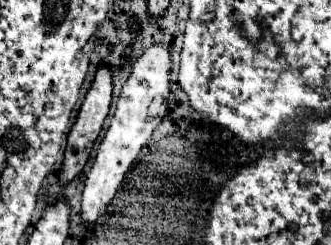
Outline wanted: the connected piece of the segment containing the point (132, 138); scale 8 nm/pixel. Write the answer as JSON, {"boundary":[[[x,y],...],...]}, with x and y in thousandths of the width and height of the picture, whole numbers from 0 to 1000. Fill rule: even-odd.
{"boundary":[[[489,176],[453,184],[405,249],[399,298],[363,371],[356,429],[338,469],[332,518],[320,527],[320,543],[296,592],[284,673],[266,706],[266,731],[260,731],[260,755],[248,780],[248,869],[242,878],[260,918],[278,918],[320,861],[320,837],[350,796],[399,657],[411,649],[411,633],[423,624],[435,584],[453,567],[453,551],[477,518],[477,502],[495,486],[495,469],[508,453],[502,412],[514,388],[514,282],[520,282],[514,216]]]}

